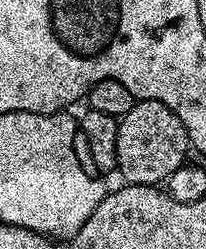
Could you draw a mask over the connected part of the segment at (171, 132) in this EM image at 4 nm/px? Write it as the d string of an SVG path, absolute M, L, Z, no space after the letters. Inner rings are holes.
M136 100L133 110L129 110L129 114L118 117L118 121L117 162L115 167L118 175L124 176L122 179L126 183L162 185L171 177L173 170L180 168L188 159L189 145L185 126L181 126L181 118L177 118L177 114L173 114L173 110L169 110L169 106L165 106L156 100Z

